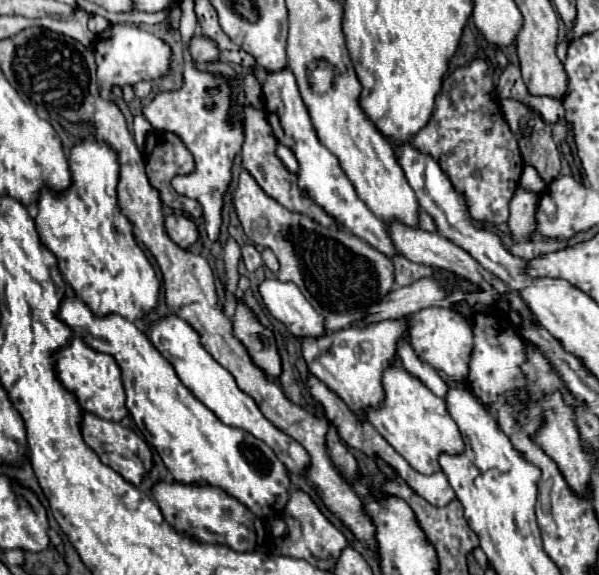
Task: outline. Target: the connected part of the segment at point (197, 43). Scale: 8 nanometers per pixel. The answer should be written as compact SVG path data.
M202 35L192 37L192 41L190 41L190 53L192 53L192 59L194 59L196 63L212 61L212 59L218 59L218 57L220 57L216 43L212 43L210 39L206 39L206 37L202 37Z

